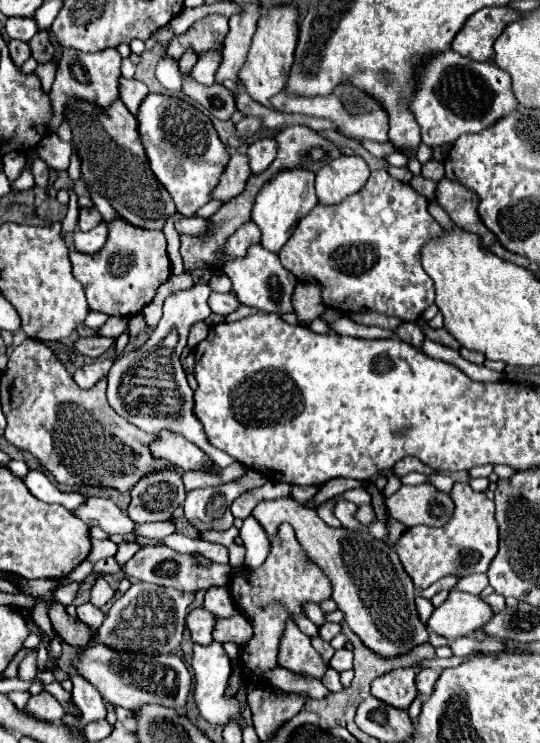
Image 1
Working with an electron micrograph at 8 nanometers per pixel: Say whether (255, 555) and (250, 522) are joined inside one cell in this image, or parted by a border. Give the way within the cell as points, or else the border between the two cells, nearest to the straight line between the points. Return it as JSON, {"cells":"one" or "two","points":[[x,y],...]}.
{"cells":"one","points":[[252,539]]}

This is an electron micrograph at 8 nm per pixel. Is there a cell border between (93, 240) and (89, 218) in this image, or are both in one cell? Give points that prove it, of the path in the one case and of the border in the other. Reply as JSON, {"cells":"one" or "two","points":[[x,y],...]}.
{"cells":"two","points":[[78,231],[91,231],[92,229],[95,229],[96,225],[99,225],[103,220]]}

